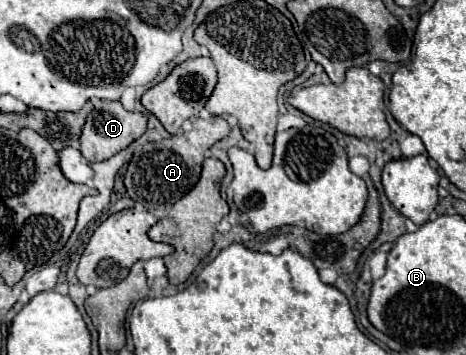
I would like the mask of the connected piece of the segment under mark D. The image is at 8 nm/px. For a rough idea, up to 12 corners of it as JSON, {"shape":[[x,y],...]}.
{"shape":[[120,101],[92,111],[80,153],[106,161],[144,135],[148,119]]}

